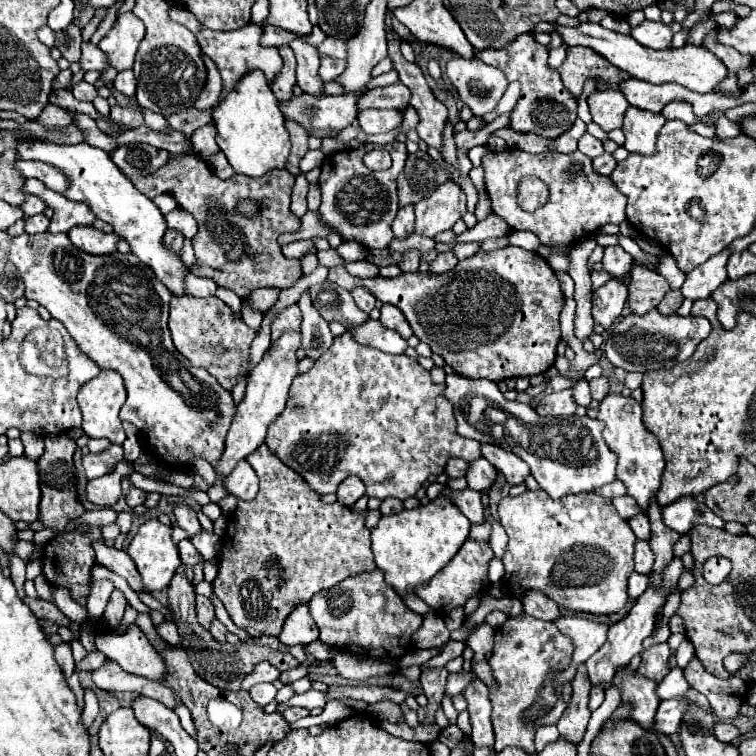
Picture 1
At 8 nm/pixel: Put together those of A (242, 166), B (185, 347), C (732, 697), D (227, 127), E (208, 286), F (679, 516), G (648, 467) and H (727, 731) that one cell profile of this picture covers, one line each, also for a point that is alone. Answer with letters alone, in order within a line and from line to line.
A D
B
C
E
F
G
H

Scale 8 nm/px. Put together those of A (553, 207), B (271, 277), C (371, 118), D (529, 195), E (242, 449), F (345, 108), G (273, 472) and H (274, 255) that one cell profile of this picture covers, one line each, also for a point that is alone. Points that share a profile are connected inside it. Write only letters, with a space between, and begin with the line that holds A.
A
B H
C
D
E
F
G

